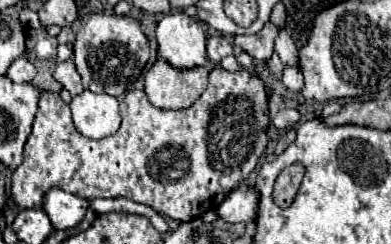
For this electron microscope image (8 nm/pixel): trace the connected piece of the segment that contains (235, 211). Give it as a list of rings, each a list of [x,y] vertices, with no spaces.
[[[242,183],[218,205],[218,217],[228,223],[252,223],[254,215],[258,215],[258,191],[254,191],[254,185],[246,187]]]

